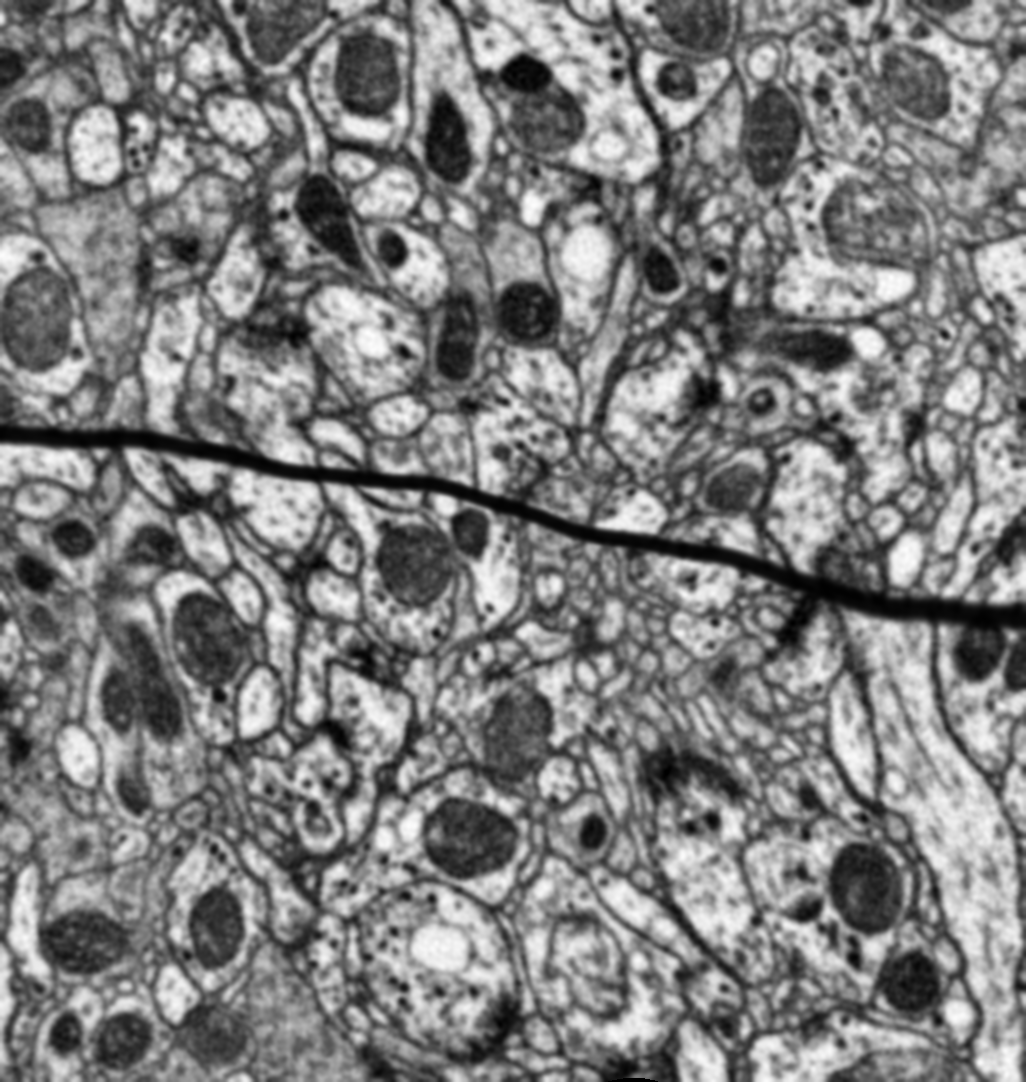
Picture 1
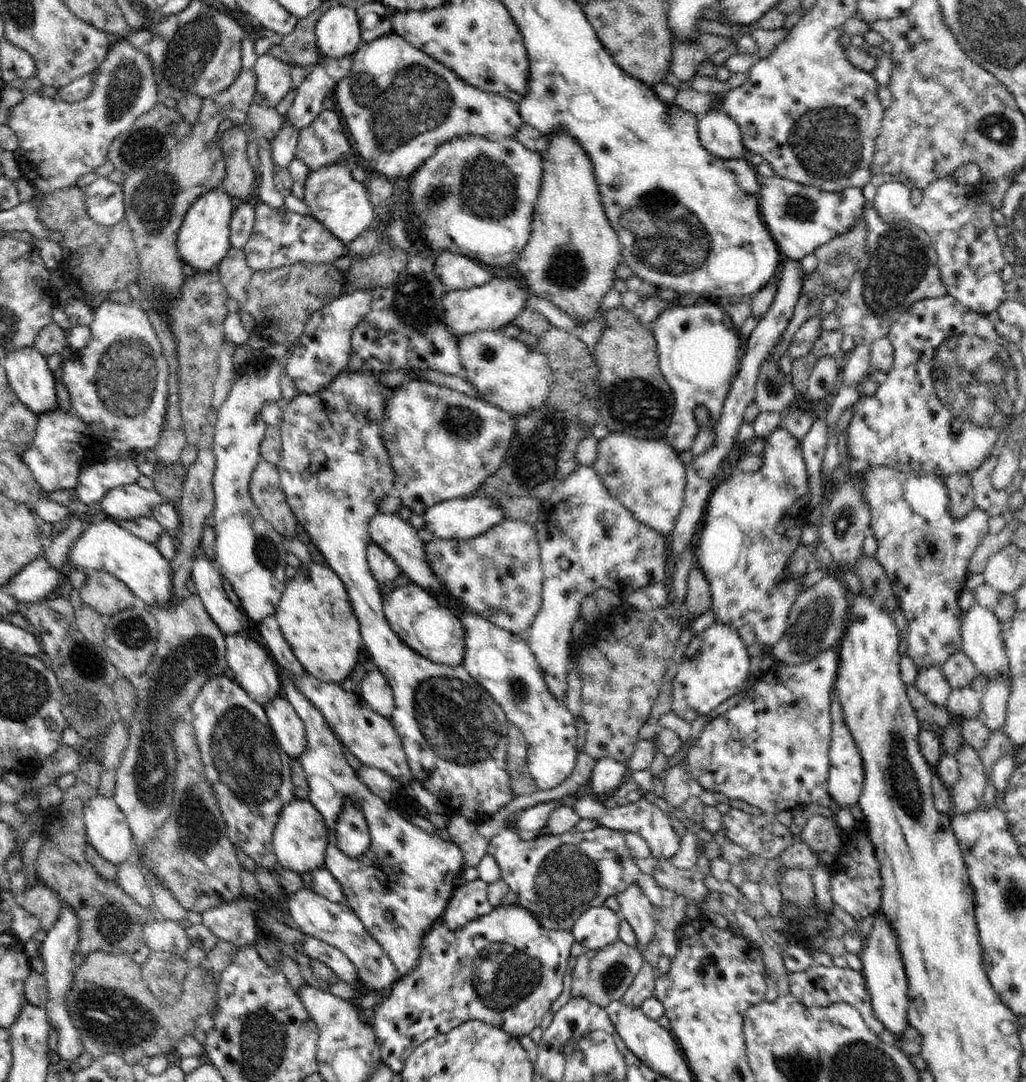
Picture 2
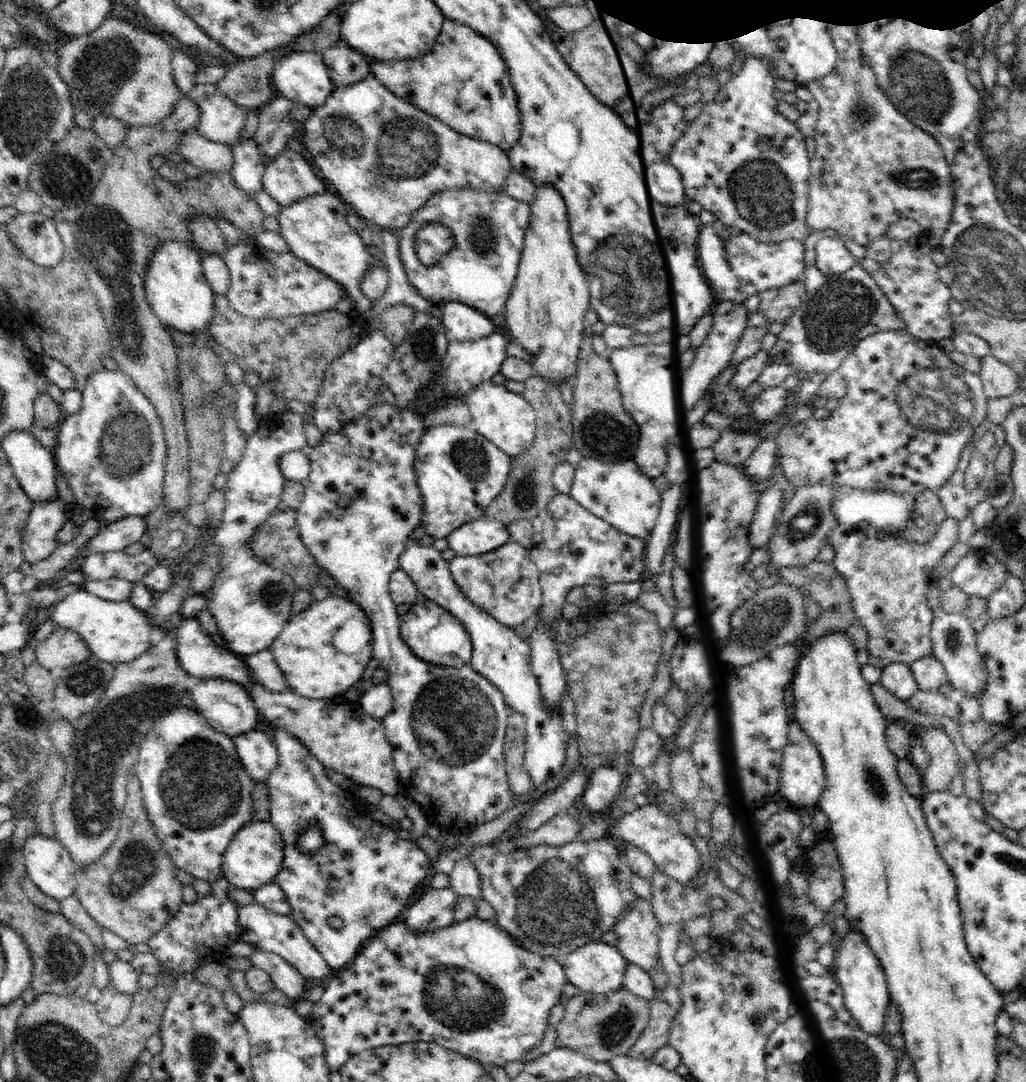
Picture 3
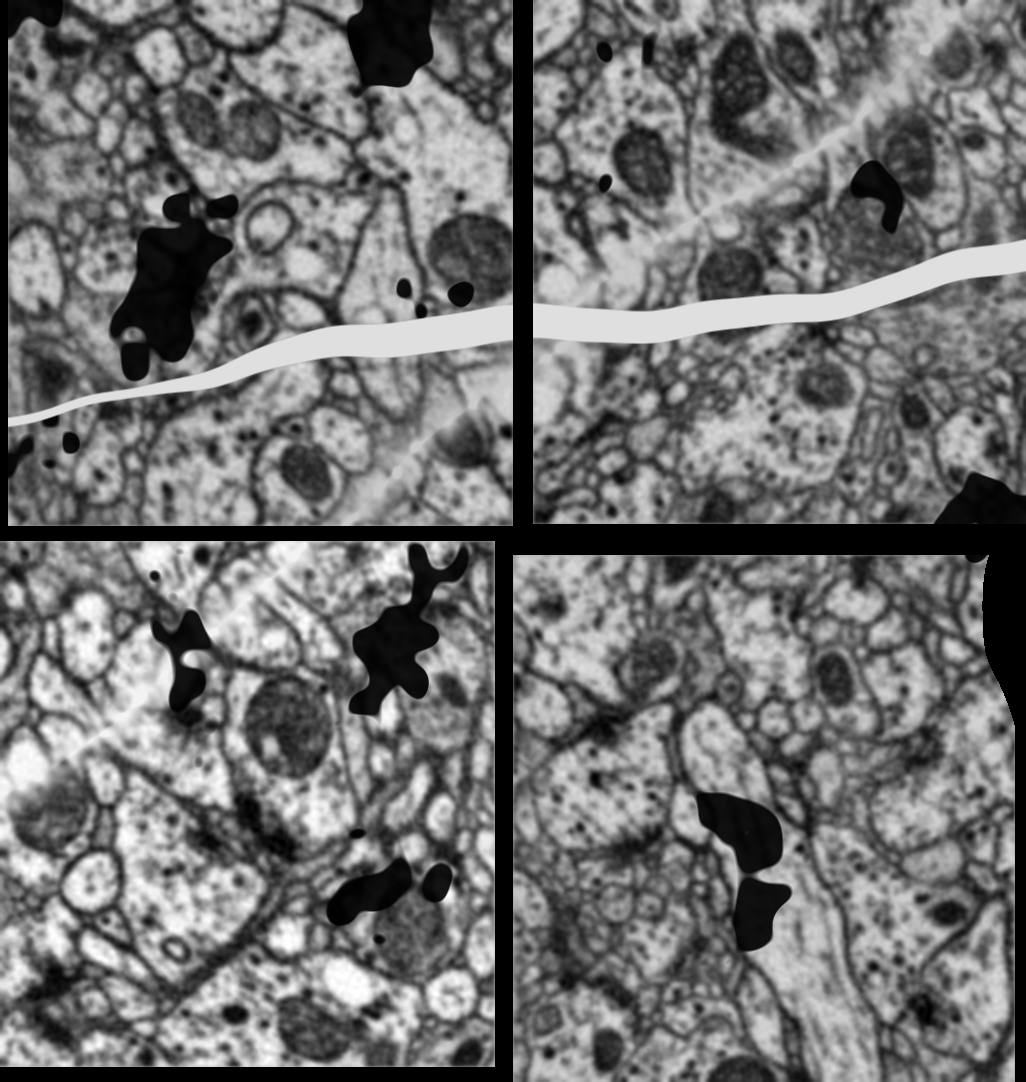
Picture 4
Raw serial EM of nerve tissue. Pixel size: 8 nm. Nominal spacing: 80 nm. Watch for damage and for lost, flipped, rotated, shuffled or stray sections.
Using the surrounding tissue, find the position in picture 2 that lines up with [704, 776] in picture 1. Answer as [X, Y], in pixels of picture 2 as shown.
[732, 948]

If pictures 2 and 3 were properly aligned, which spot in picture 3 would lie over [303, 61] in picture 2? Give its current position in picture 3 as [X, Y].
[254, 98]

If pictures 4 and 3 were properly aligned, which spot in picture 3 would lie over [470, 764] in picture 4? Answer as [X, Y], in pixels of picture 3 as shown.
[638, 751]

